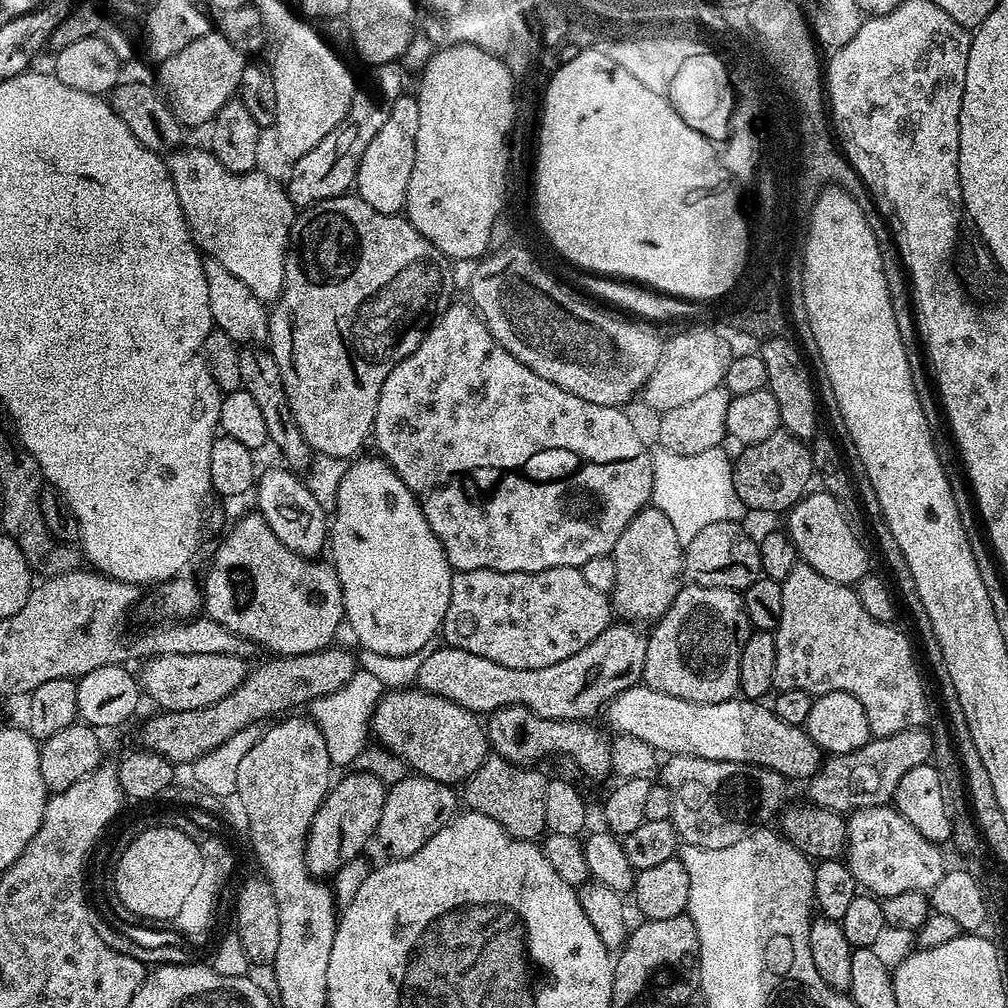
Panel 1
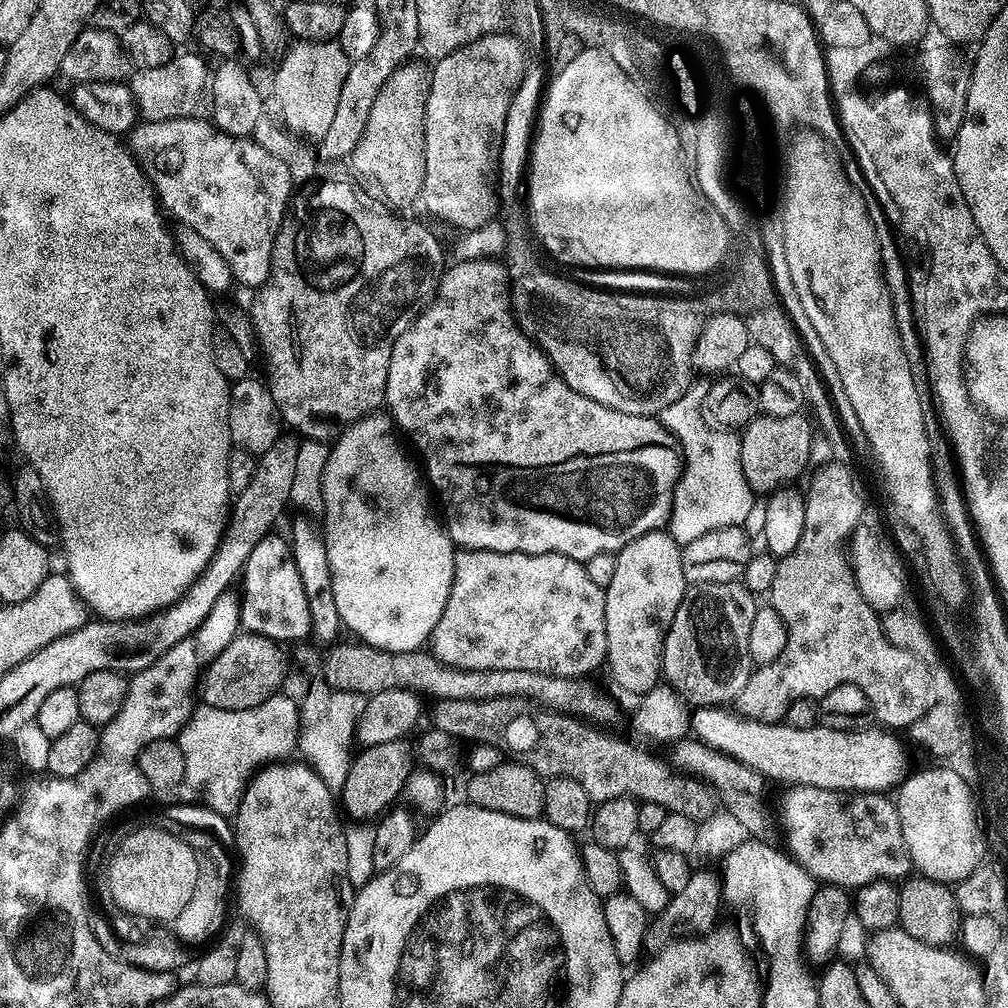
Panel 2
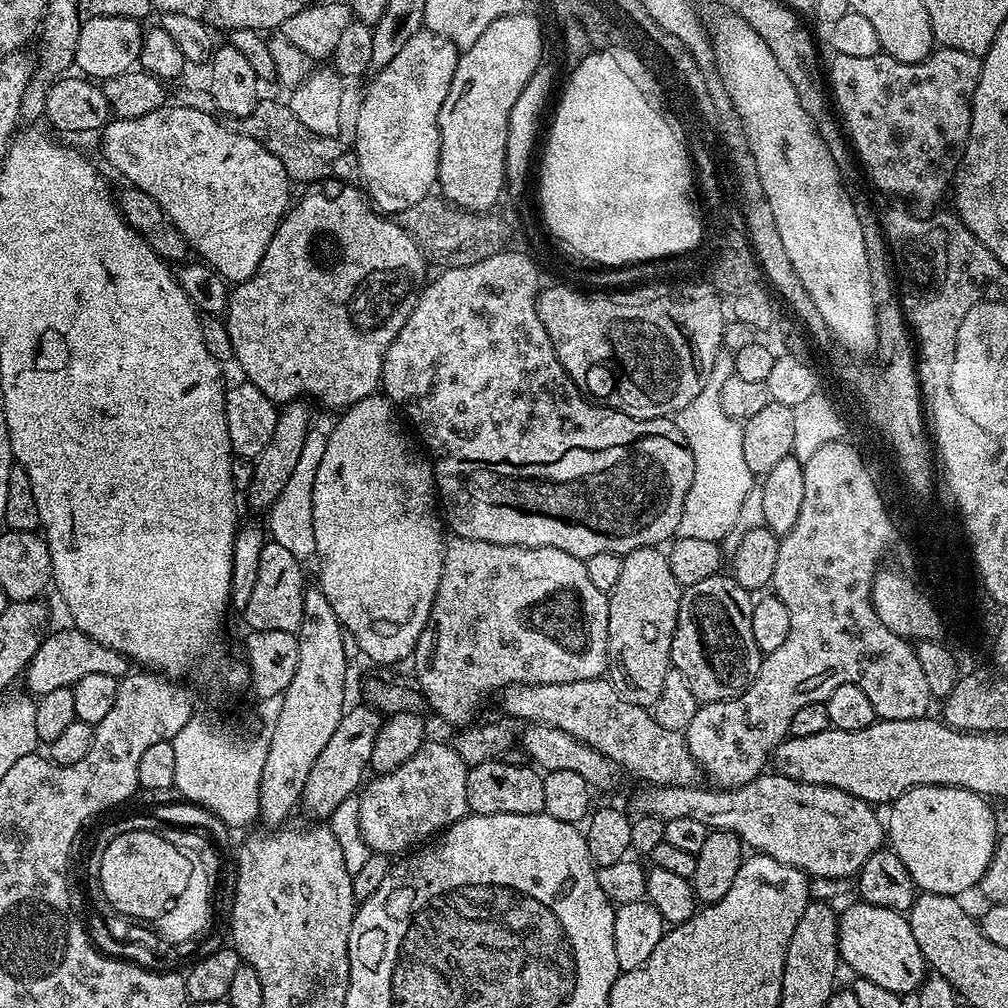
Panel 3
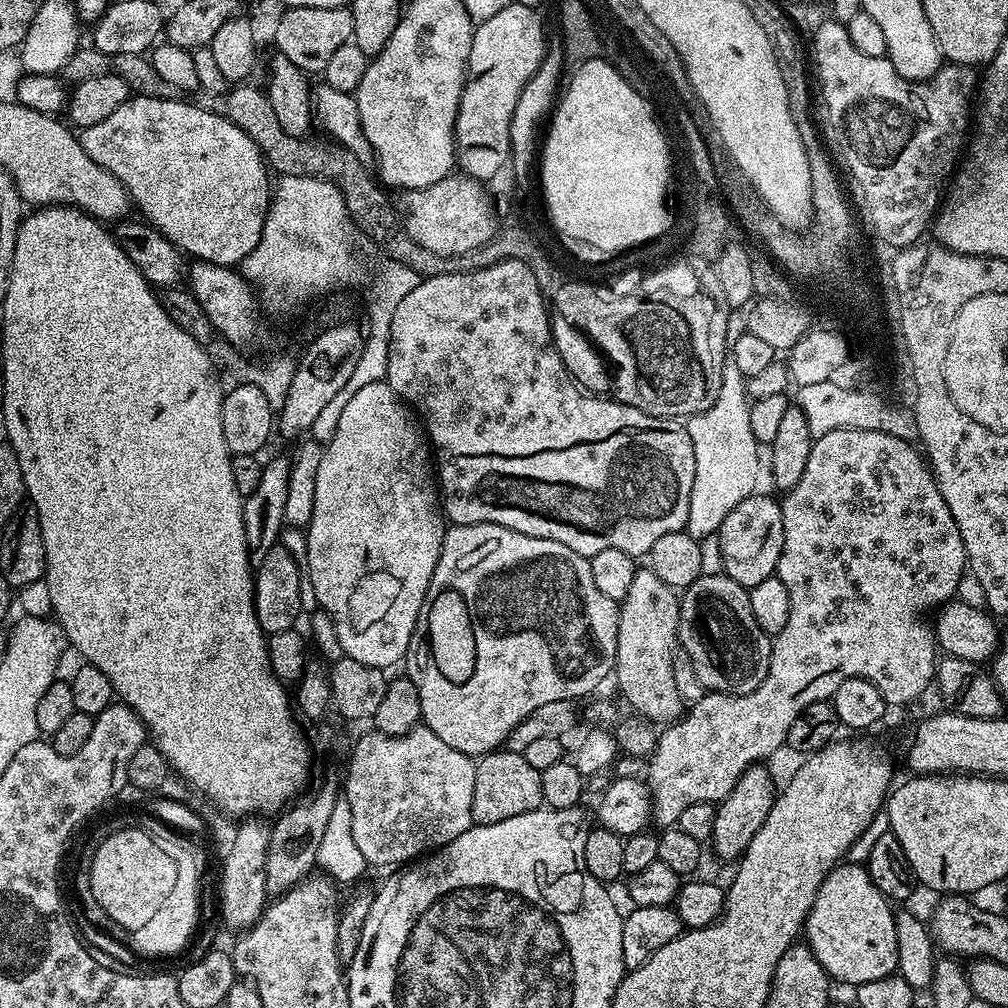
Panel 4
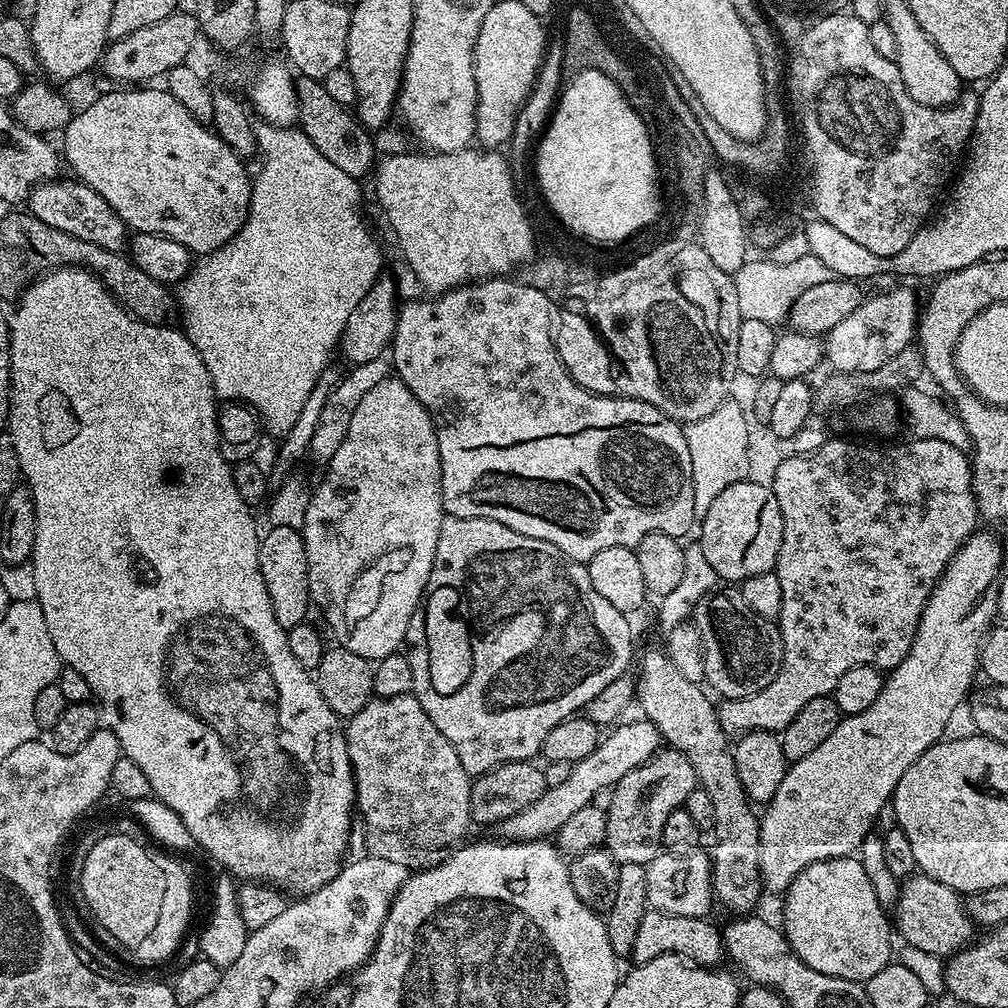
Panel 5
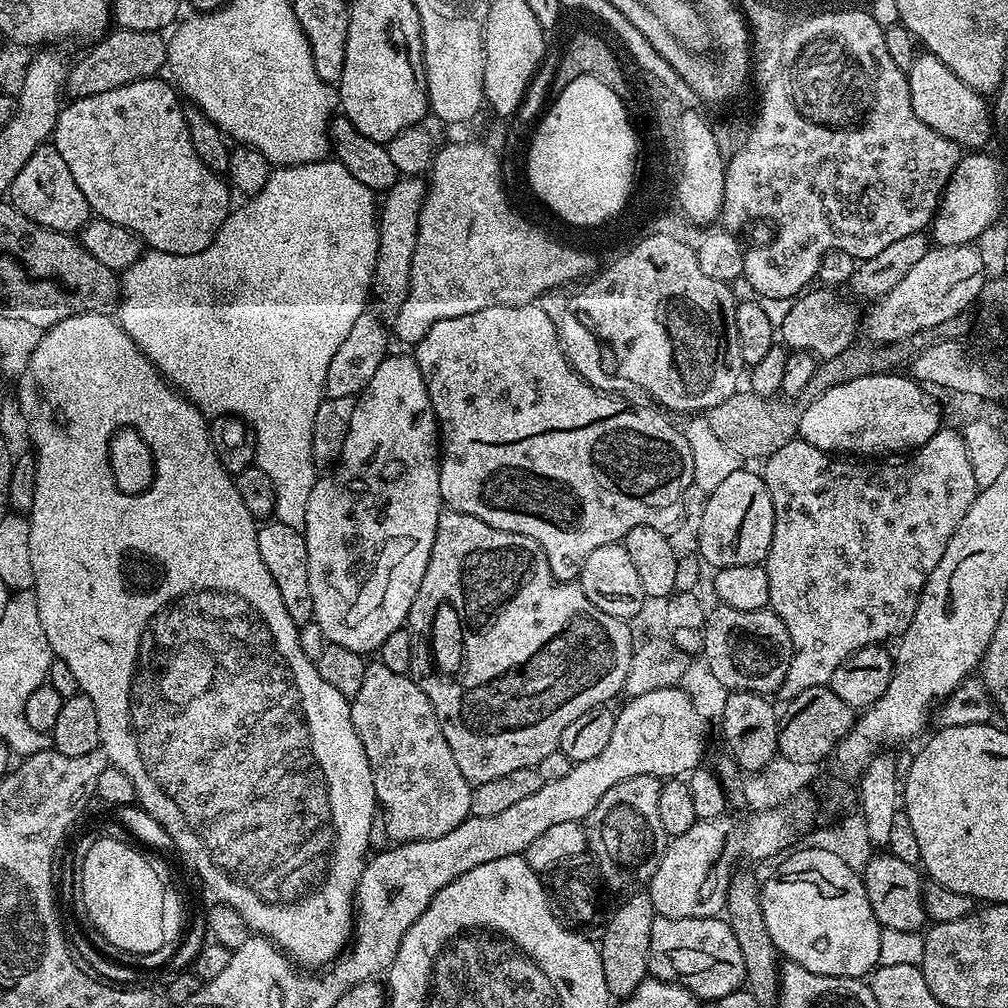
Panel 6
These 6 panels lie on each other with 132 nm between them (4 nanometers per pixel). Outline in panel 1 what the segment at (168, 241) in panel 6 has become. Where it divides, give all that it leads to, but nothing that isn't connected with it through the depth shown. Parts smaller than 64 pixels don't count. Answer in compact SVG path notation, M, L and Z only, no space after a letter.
M187 148L171 153L166 163L168 172L172 175L174 190L178 194L178 202L182 206L189 228L192 229L193 237L211 259L226 266L226 270L230 270L230 274L234 274L238 282L250 286L250 290L258 299L264 301L265 305L275 304L284 292L286 262L290 255L288 235L291 232L293 235L294 225L298 220L297 205L293 204L281 181L279 184L278 181L263 176L260 170L231 172L226 170L226 166L222 166L222 162L218 162L218 158L213 156L211 151Z

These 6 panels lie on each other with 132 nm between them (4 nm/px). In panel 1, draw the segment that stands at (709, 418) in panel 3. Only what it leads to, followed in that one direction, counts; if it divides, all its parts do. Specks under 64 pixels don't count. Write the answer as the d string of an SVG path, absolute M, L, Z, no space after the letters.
M723 447L711 448L702 454L674 454L660 448L652 457L652 498L651 503L674 525L678 542L690 543L706 526L713 522L727 520L743 521L746 509L738 490L734 490L733 461L728 460Z

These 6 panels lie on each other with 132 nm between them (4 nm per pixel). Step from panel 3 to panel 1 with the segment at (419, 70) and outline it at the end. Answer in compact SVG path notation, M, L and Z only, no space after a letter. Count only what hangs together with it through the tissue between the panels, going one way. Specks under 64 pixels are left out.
M401 94L388 108L388 117L382 124L382 130L374 136L374 142L366 146L366 154L362 154L356 175L355 195L387 216L403 213L406 186L410 186L410 170L414 170L417 138L418 102L411 95Z

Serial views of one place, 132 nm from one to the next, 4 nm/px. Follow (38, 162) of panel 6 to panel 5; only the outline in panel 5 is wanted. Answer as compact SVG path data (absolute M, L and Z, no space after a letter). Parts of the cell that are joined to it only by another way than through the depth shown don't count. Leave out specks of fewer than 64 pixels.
M75 178L64 179L45 180L38 185L28 195L27 211L54 230L62 230L82 242L97 244L111 252L120 252L123 244L124 247L126 244L126 226L122 218L118 218L110 202L106 202L106 198L102 198L102 194L98 194L98 190L94 190L89 184Z

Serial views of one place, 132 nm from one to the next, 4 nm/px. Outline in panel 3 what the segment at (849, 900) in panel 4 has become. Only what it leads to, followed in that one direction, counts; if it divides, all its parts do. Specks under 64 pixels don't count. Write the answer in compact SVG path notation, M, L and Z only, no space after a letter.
M855 902L845 912L839 913L838 950L840 959L856 971L861 980L869 980L885 990L901 994L915 993L926 979L926 961L918 942L914 942L914 930L910 930L908 917L903 912L886 910L863 902Z

